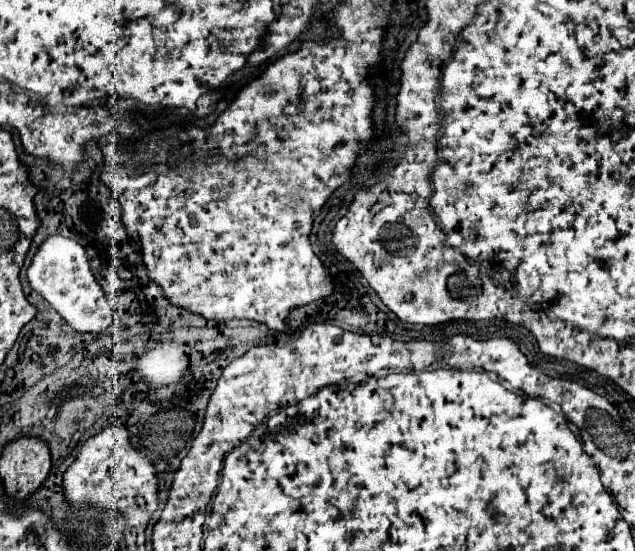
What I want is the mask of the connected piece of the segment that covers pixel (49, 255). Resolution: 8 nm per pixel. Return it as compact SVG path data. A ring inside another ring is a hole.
M59 234L49 236L33 256L31 266L27 268L27 280L31 290L41 294L77 332L101 334L115 322L115 314L107 304L103 290L93 278L85 248L73 238L65 238Z

